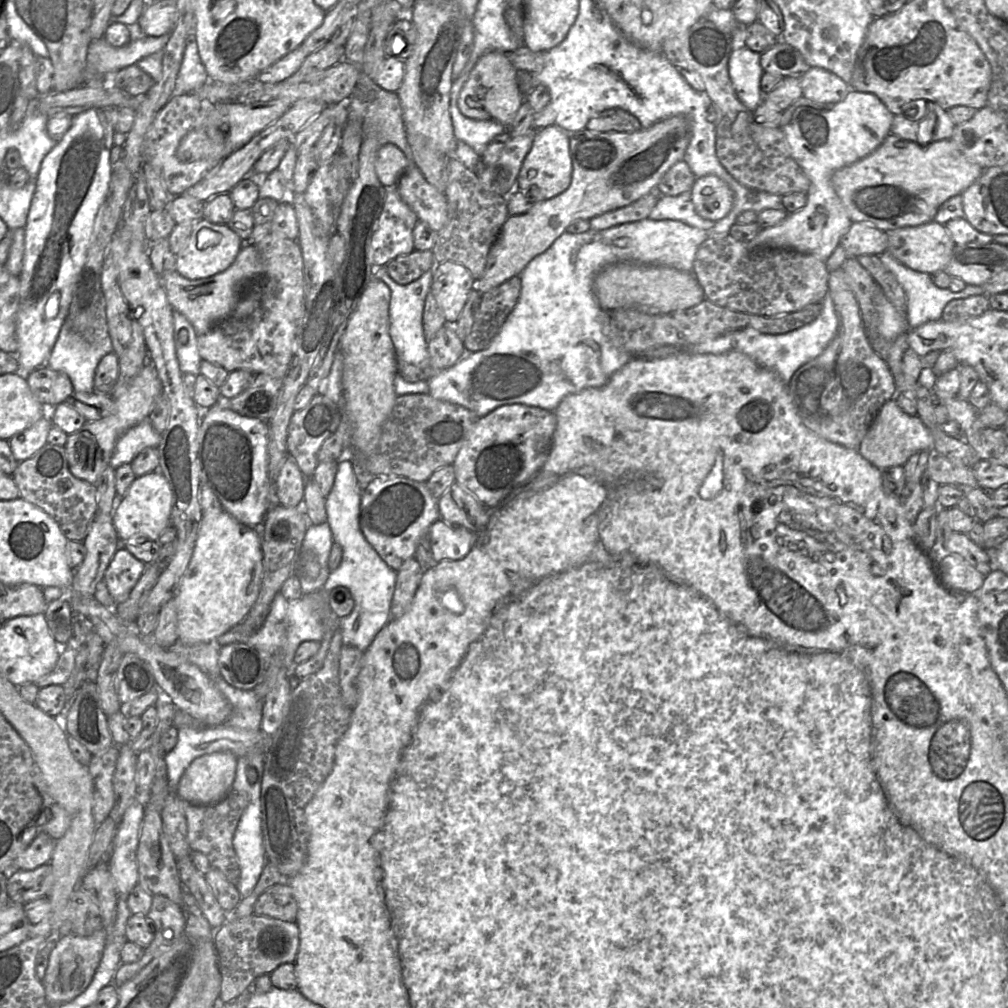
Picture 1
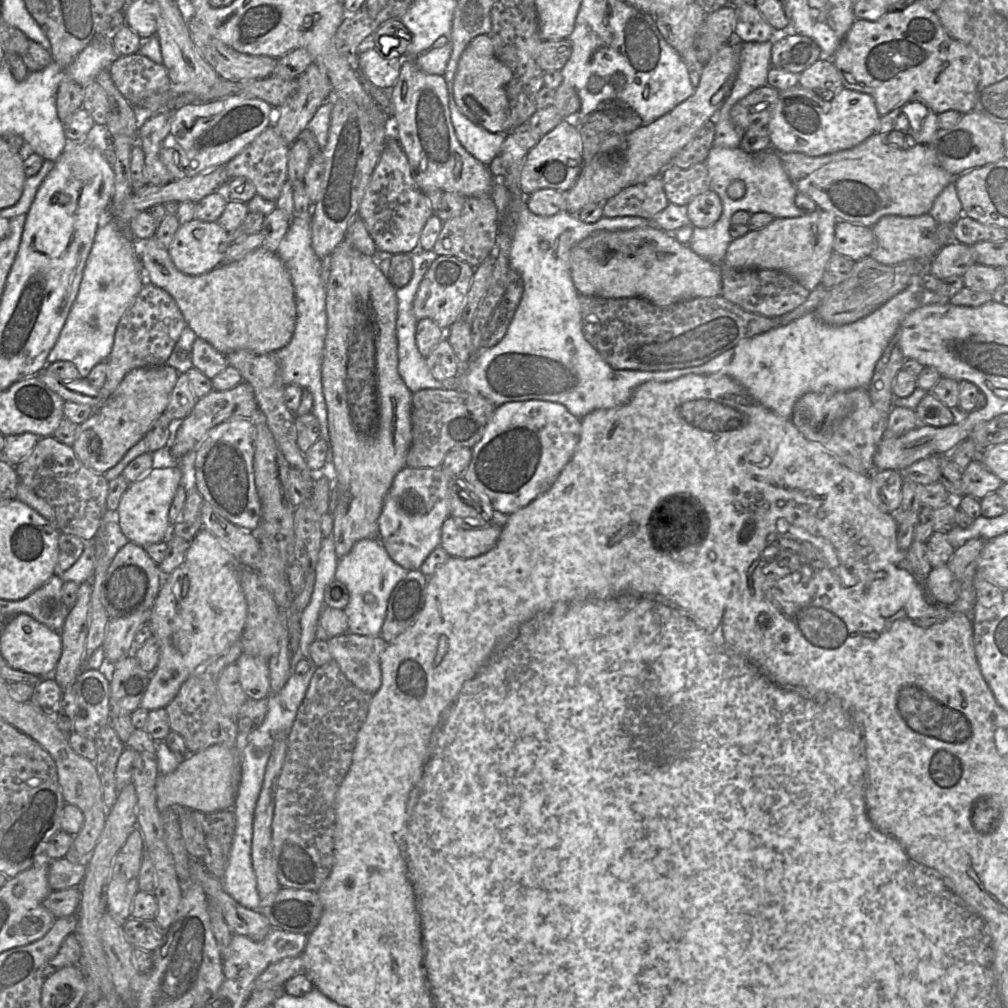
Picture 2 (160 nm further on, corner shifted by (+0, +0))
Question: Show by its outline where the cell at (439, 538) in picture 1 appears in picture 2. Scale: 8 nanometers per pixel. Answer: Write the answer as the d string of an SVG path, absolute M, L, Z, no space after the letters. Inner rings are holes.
M448 517L441 528L441 543L451 557L473 558L487 553L497 544L503 526L488 524L483 527L468 527L457 517Z

